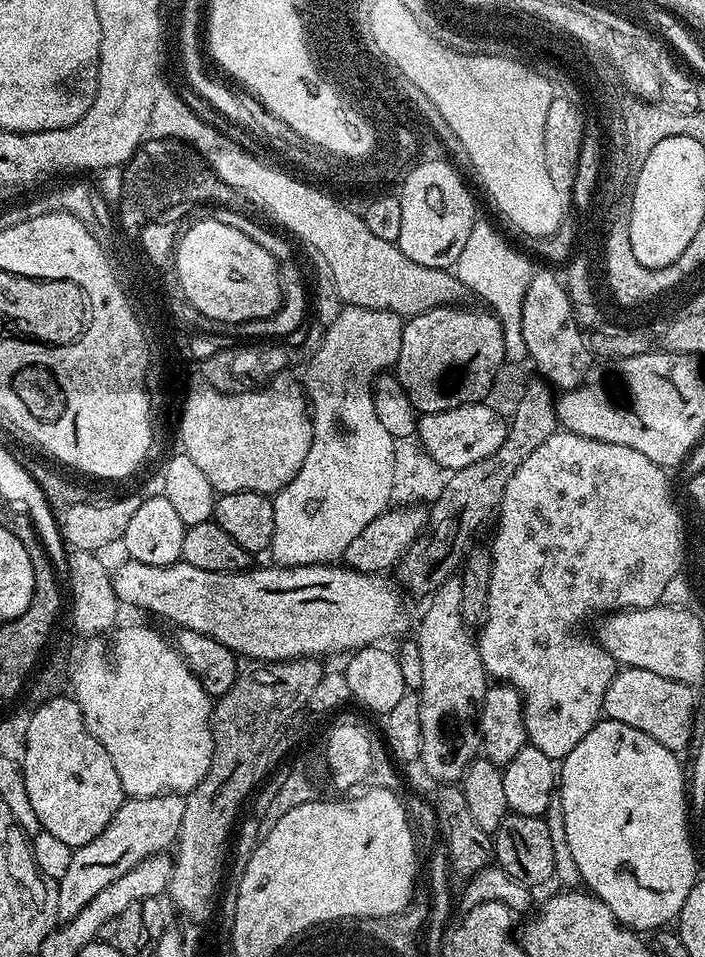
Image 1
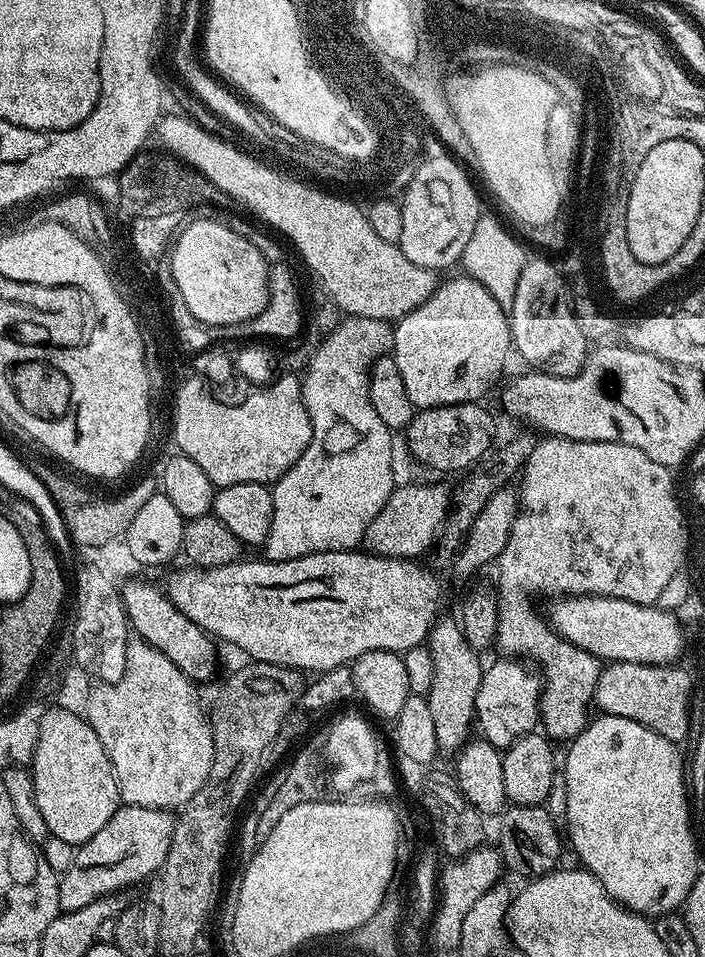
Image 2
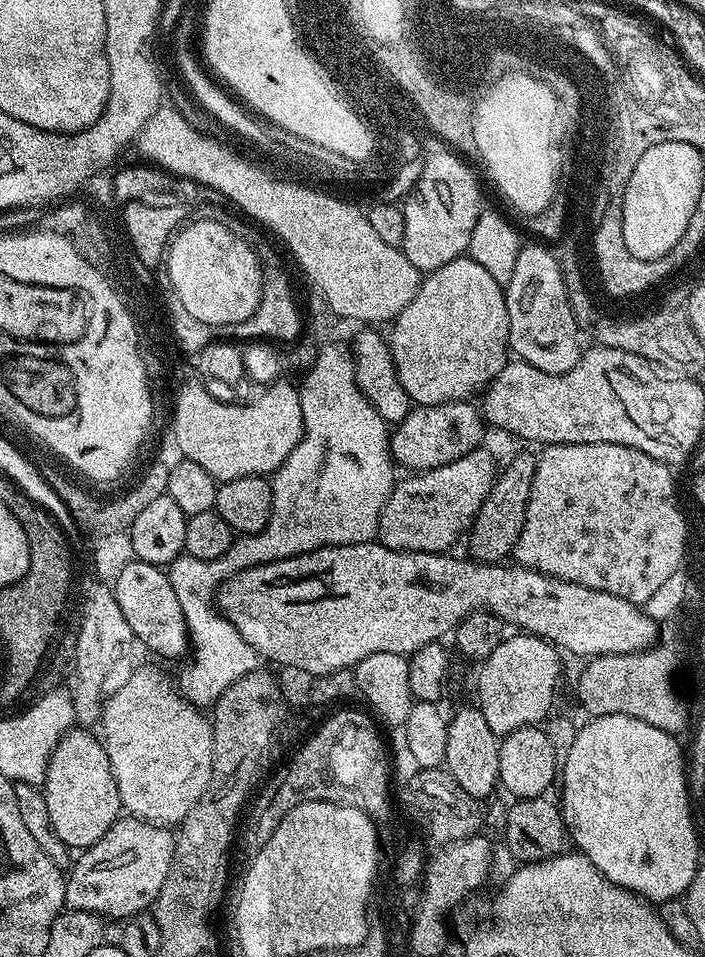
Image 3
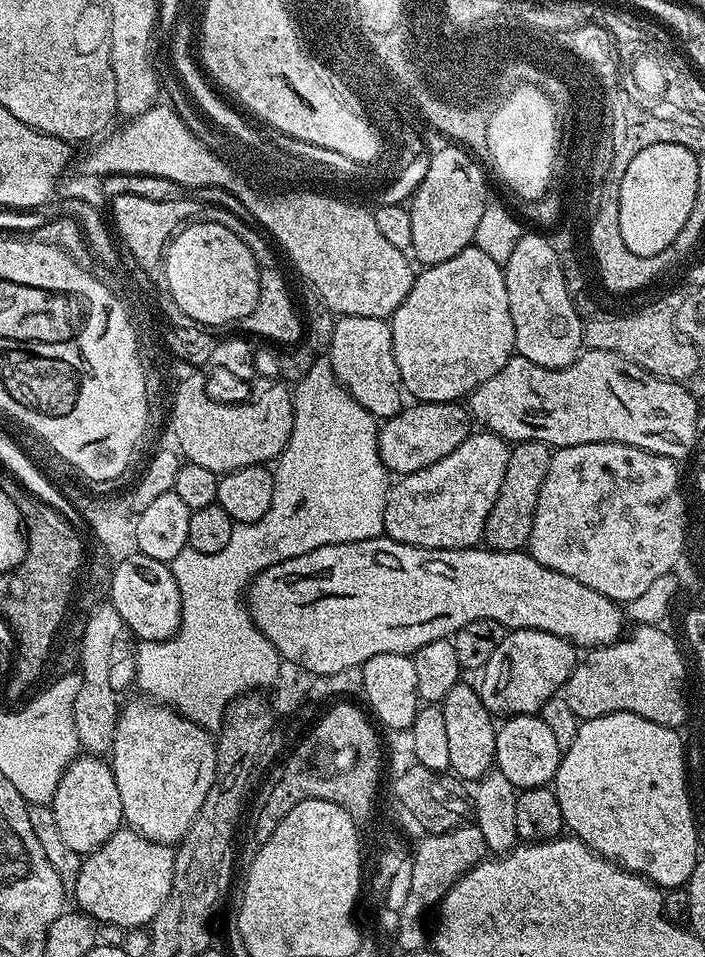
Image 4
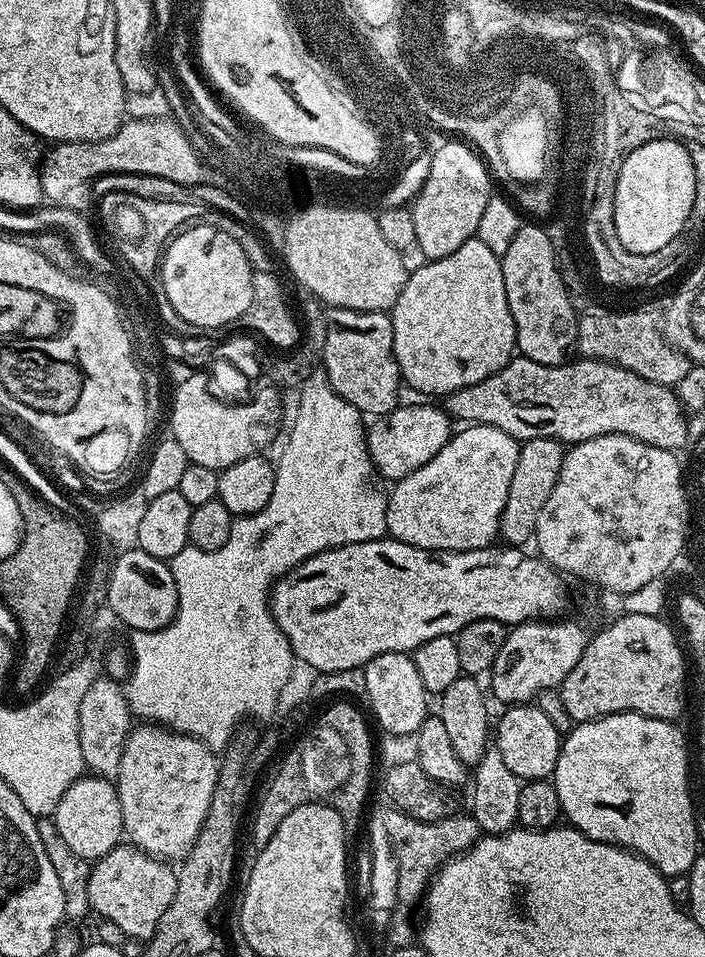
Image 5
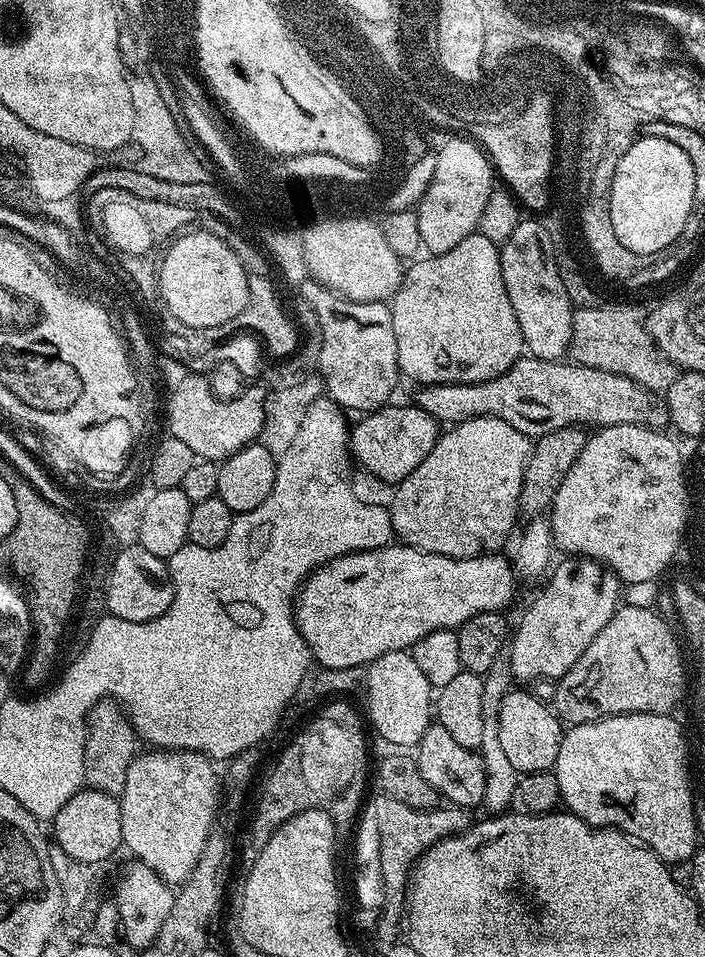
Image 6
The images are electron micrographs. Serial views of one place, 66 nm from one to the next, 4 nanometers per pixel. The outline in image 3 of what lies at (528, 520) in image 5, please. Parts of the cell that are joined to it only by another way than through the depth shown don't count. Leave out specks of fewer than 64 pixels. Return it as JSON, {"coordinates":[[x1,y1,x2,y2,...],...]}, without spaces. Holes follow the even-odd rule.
{"coordinates":[[518,453,504,468,499,471,496,482,483,502,482,508,475,516,475,522,469,528,469,557,483,564,501,563,515,551,522,526,525,525,526,506,530,498,530,487,533,486,536,470,536,456,533,453]]}

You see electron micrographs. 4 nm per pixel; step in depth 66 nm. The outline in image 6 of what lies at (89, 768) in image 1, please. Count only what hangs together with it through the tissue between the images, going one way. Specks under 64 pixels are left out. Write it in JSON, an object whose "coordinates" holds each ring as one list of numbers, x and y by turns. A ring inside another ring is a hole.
{"coordinates":[[85,787,78,794,74,794,74,798,70,798,70,802,66,802,66,806,62,806,62,810,58,810,56,819,51,821,50,828,56,835,53,836,54,843,62,846,62,850,66,850,66,854,70,854,70,858,78,858,78,862,86,862,87,864,103,865,103,860,110,859,116,851,121,851,122,848,120,801,115,796]]}

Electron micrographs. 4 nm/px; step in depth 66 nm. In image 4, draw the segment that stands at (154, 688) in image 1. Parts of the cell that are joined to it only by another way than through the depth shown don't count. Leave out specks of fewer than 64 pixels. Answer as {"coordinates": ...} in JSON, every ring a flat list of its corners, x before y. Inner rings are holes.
{"coordinates":[[144,698,139,699,121,707,110,753,114,782,118,782,118,798,122,798,124,824,154,842,176,846,202,810,206,794,210,794,210,786,216,773,216,740,213,733,190,722,171,707,159,702,149,702]]}

